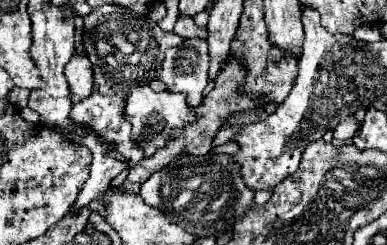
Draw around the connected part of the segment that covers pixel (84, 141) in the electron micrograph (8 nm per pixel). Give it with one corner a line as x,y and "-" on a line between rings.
62,130
64,134
70,136
75,142
91,149
93,153
93,163
91,163
91,173
89,173
89,179
85,183
85,187
81,189
75,205
71,211
79,211
81,207
87,207
91,201
99,199
103,195
103,191
107,191
111,187
111,181
123,171
127,169
127,161
117,161
109,155
109,147
103,147
101,145
101,139
97,139
97,135
89,133
86,136
77,136
69,134
66,130

